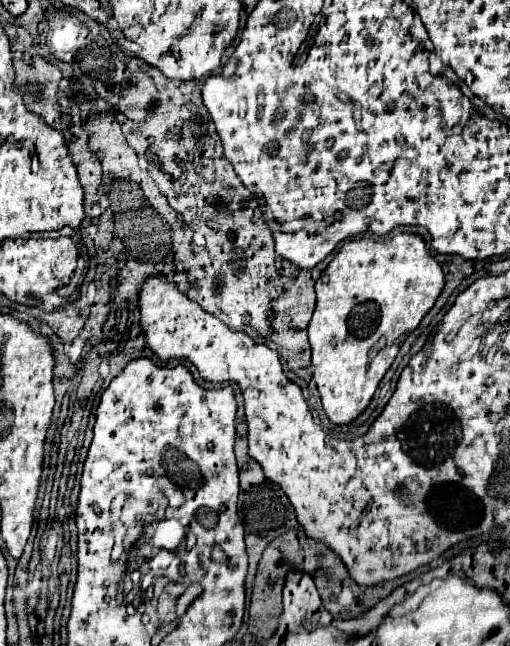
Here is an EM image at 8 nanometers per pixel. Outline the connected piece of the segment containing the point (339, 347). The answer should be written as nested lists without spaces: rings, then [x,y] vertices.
[[[398,234],[390,240],[352,240],[346,242],[316,282],[316,310],[308,324],[312,346],[312,376],[320,392],[326,416],[334,424],[352,422],[372,400],[380,380],[392,366],[404,336],[410,334],[426,312],[434,306],[444,288],[440,264],[428,252],[420,234]]]

